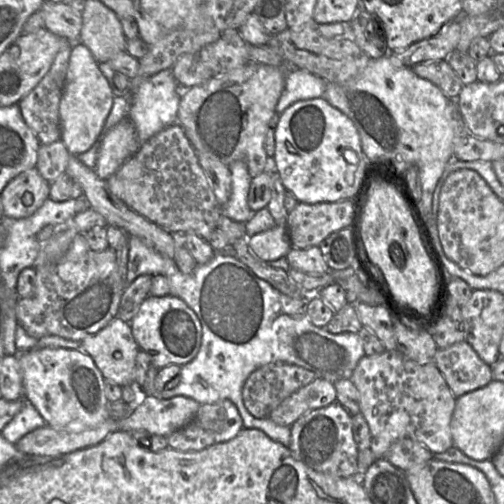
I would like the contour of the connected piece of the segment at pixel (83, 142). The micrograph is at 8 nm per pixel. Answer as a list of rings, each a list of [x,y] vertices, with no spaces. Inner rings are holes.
[[[81,42],[72,44],[64,90],[59,105],[60,139],[70,155],[80,155],[98,139],[113,105],[113,92],[90,50]]]

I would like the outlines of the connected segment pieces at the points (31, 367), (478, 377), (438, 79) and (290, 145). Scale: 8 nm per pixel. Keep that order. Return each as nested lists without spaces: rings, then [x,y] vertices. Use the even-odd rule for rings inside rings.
[[[34,348],[19,353],[23,396],[30,401],[47,426],[81,431],[98,426],[109,419],[105,378],[93,359],[80,350]]]
[[[467,341],[437,349],[434,363],[456,399],[493,380],[492,366],[483,362]]]
[[[447,60],[424,62],[412,67],[414,73],[435,84],[450,99],[457,99],[463,84]]]
[[[323,97],[297,101],[281,114],[275,132],[275,172],[285,189],[298,202],[305,204],[332,203],[350,197],[356,192],[368,162],[362,151],[359,132],[354,123]]]

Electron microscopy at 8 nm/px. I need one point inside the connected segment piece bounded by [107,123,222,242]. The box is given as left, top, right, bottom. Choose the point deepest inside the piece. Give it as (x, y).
(163, 182)

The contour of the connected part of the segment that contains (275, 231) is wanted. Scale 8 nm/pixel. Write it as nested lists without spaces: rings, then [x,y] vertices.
[[[275,225],[248,238],[248,246],[251,253],[264,262],[286,257],[292,248],[287,225]]]

